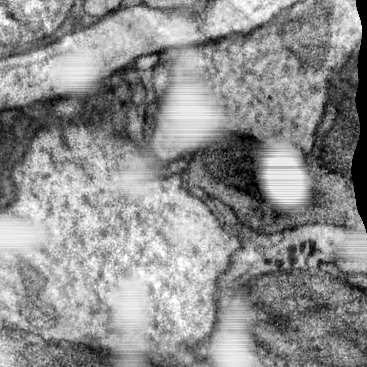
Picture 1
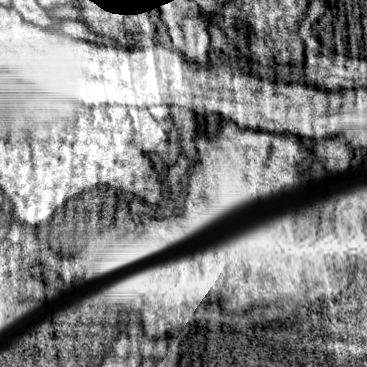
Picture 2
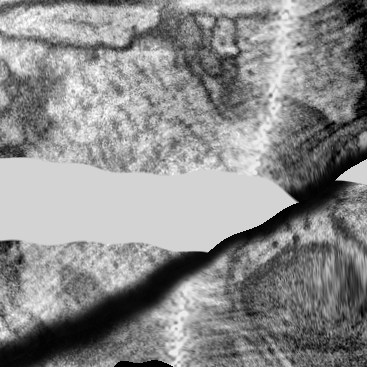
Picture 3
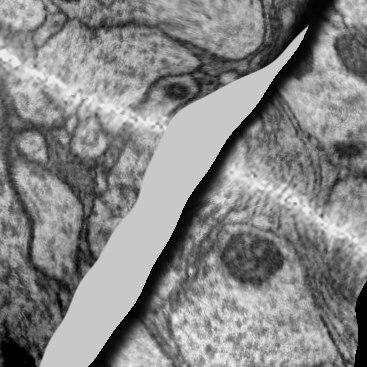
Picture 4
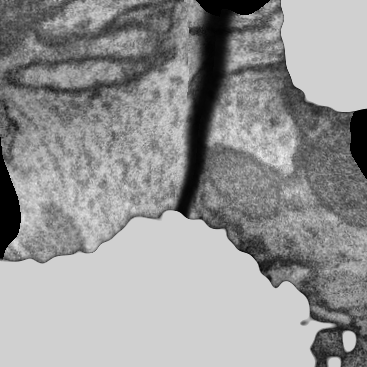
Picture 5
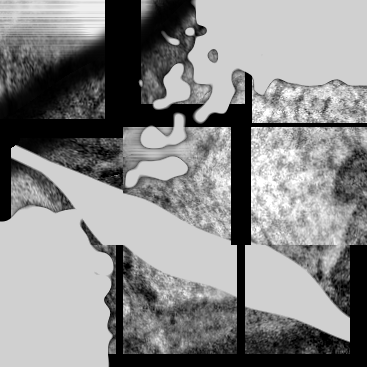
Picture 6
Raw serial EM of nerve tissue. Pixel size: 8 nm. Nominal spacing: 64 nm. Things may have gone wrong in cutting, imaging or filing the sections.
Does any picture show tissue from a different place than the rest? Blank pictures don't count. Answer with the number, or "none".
4

